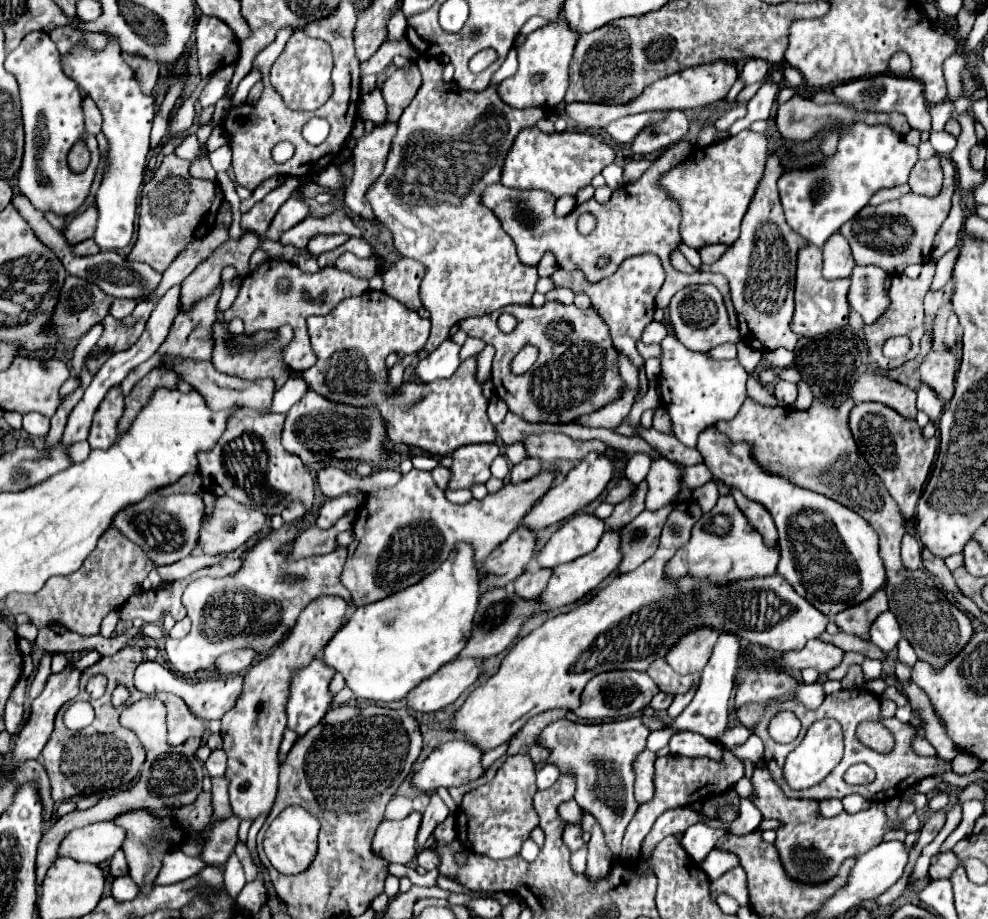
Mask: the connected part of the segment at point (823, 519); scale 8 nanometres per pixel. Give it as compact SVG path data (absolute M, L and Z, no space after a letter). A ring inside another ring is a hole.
M706 428L698 436L700 454L708 470L730 488L740 488L750 500L764 504L774 522L780 542L778 572L792 588L826 616L860 604L870 598L886 580L886 570L878 556L876 530L856 512L822 494L798 488L784 478L766 474L750 454L748 444L732 444L724 434ZM822 548L834 548L826 552Z

